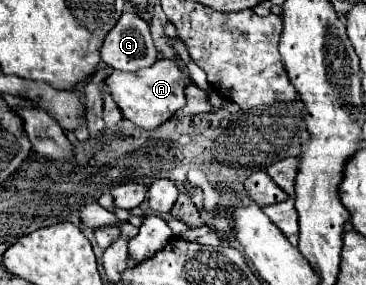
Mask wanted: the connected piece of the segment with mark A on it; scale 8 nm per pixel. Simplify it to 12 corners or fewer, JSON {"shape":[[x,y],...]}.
{"shape":[[174,61],[112,71],[124,119],[152,131],[186,105]]}

